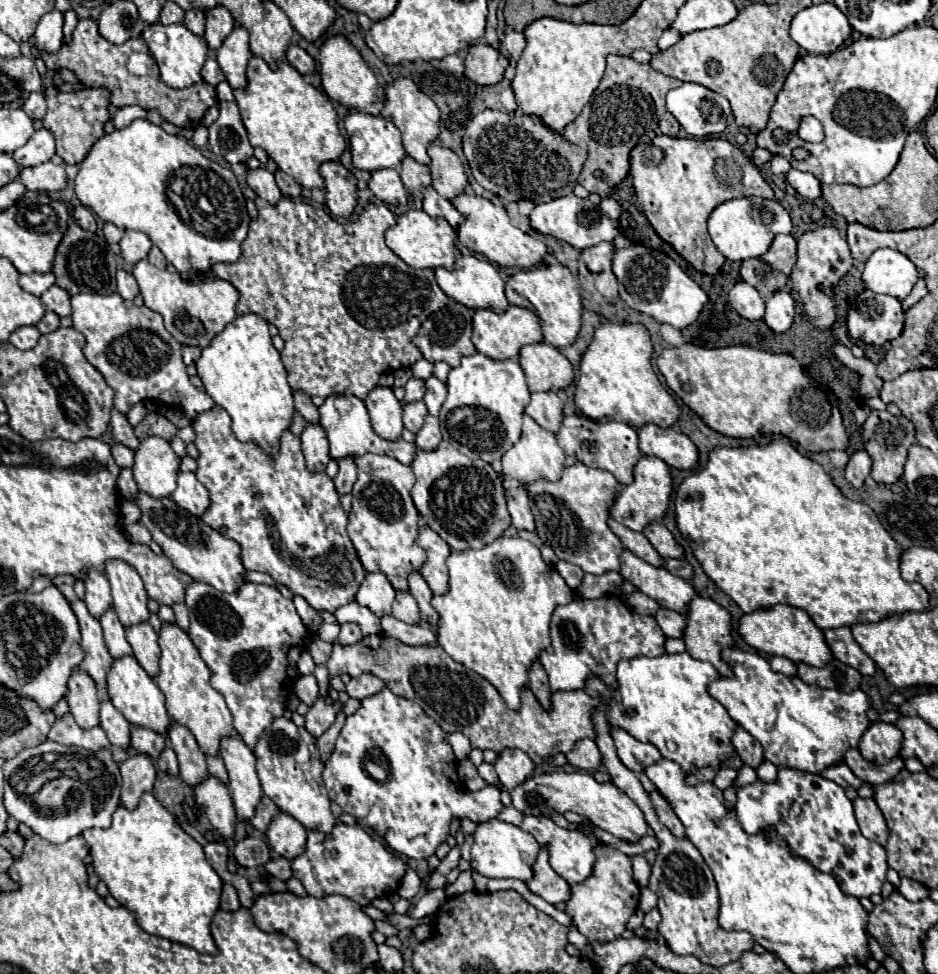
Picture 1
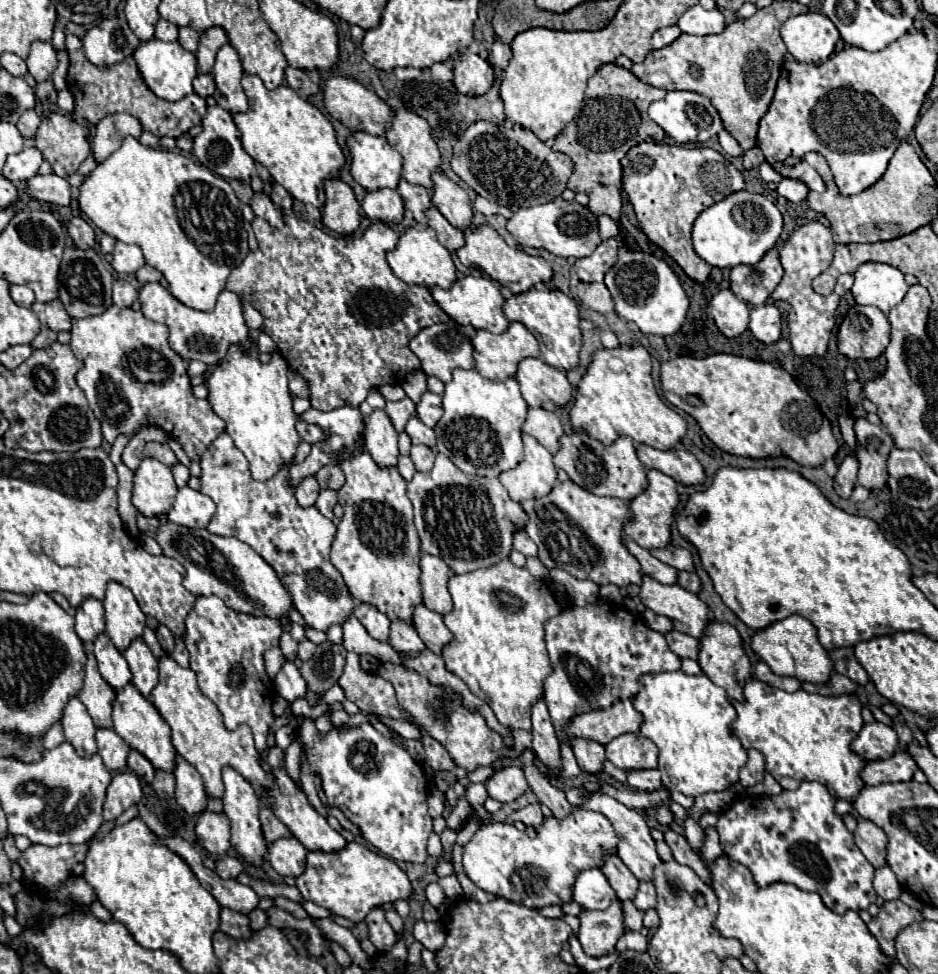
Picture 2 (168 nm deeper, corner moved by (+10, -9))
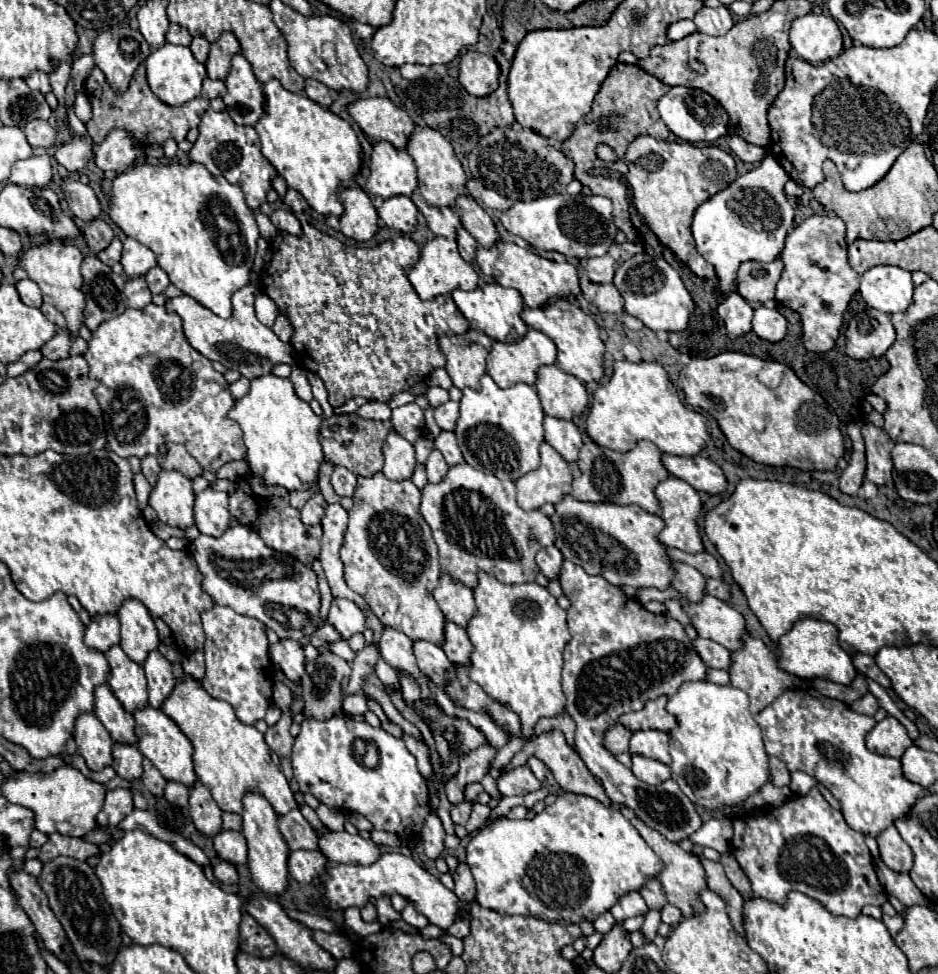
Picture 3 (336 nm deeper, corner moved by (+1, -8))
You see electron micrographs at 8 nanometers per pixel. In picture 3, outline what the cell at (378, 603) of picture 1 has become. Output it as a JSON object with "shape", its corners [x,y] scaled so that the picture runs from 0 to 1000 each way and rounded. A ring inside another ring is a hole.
{"shape":[[[409,643],[407,655],[405,655],[405,671],[418,686],[424,686],[441,694],[441,698],[448,702],[450,719],[463,717],[454,704],[452,692],[443,684],[443,676],[439,671],[439,657],[435,653],[431,653],[426,647],[420,647],[418,643]]]}

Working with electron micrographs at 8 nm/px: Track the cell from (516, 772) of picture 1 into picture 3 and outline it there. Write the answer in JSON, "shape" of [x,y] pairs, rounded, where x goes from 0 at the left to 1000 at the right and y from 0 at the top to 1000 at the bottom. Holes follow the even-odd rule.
{"shape":[[[563,786],[548,789],[544,793],[537,793],[531,799],[531,811],[535,817],[559,817],[563,813],[569,813],[578,807],[578,803],[567,795]]]}

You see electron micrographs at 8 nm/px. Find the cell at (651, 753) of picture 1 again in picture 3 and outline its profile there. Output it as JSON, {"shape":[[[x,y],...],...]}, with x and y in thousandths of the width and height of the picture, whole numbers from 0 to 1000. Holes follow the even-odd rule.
{"shape":[[[680,749],[672,758],[672,774],[689,776],[695,780],[701,780],[706,784],[714,784],[714,772],[712,772],[712,754],[704,749]]]}

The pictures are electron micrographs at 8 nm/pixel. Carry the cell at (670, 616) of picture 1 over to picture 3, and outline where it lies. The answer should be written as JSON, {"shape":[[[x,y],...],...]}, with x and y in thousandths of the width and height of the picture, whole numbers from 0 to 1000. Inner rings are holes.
{"shape":[[[742,655],[738,659],[738,663],[742,665],[744,674],[748,676],[748,680],[755,686],[770,686],[770,688],[776,686],[776,682],[778,682],[778,669],[772,663],[763,661],[759,657],[751,657],[751,655]]]}

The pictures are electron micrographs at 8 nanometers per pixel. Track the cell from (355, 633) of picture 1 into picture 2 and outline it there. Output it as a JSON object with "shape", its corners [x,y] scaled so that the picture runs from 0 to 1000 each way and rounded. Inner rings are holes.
{"shape":[[[351,658],[338,662],[336,672],[329,679],[323,679],[321,693],[327,699],[327,707],[338,716],[346,714],[364,695],[368,685],[368,666],[366,662],[355,662]]]}

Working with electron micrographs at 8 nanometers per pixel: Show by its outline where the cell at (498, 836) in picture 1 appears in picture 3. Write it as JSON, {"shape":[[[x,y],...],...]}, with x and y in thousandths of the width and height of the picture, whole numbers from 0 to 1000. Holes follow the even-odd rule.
{"shape":[[[601,813],[599,817],[593,819],[593,823],[588,828],[582,828],[576,836],[571,836],[567,842],[544,842],[544,840],[531,840],[522,846],[518,846],[516,850],[512,850],[503,862],[499,864],[497,871],[497,887],[501,889],[501,895],[507,903],[507,926],[516,932],[535,936],[535,938],[561,938],[561,940],[569,940],[569,943],[578,943],[582,947],[612,947],[616,949],[618,945],[633,945],[638,938],[650,934],[657,924],[670,916],[670,914],[682,914],[684,908],[689,906],[689,901],[699,899],[706,891],[706,883],[697,877],[697,873],[687,864],[687,860],[680,856],[680,852],[659,834],[652,832],[648,828],[644,828],[642,823],[629,819],[629,817],[620,817],[620,815],[610,815],[610,813]]]}

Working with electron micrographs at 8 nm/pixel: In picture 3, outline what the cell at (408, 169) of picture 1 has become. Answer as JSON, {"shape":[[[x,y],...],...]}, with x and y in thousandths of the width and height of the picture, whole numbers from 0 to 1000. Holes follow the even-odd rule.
{"shape":[[[441,197],[439,207],[443,209],[443,214],[452,220],[456,234],[465,240],[465,242],[475,242],[475,244],[486,244],[486,234],[490,232],[490,224],[482,214],[467,214],[467,211],[458,211],[446,197]]]}

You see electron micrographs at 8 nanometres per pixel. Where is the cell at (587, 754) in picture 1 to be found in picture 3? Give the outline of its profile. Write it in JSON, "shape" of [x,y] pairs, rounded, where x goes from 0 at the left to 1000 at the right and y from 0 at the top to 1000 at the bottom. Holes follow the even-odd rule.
{"shape":[[[655,745],[648,752],[644,752],[644,766],[652,772],[652,774],[661,774],[661,772],[670,772],[670,760],[672,760],[674,752],[665,745]]]}

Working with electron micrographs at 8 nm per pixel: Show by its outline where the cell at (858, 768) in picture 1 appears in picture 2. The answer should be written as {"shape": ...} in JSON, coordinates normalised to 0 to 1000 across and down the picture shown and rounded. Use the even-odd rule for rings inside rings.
{"shape":[[[958,769],[950,779],[924,783],[918,798],[924,806],[937,806],[937,804],[971,802],[975,792],[978,792],[978,785],[975,785],[973,777]]]}

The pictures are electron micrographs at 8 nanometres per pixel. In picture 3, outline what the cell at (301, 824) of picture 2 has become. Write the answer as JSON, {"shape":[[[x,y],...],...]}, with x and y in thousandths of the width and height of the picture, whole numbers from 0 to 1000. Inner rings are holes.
{"shape":[[[348,852],[339,856],[339,871],[352,885],[365,887],[397,887],[405,877],[403,869],[397,862],[388,862],[386,858],[375,858],[369,852]]]}

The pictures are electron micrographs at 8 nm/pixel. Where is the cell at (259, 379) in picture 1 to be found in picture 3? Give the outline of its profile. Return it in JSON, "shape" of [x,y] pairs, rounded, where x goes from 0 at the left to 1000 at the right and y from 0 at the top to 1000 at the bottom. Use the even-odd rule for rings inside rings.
{"shape":[[[292,384],[275,386],[273,390],[267,392],[264,405],[258,407],[256,411],[252,411],[252,415],[243,427],[249,429],[260,444],[260,456],[264,460],[262,472],[264,472],[269,485],[275,485],[286,497],[303,499],[309,505],[311,503],[326,503],[333,497],[337,497],[339,480],[345,474],[345,464],[343,464],[341,454],[339,454],[339,439],[343,435],[343,429],[333,423],[328,413],[318,409],[309,388],[299,388]]]}

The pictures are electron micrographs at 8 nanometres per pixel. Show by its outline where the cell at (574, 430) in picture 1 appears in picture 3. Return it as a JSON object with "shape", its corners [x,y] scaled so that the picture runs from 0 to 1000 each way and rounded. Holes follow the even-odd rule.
{"shape":[[[625,450],[614,474],[618,480],[618,491],[610,495],[610,509],[620,515],[680,517],[689,526],[701,528],[704,517],[697,509],[697,501],[704,493],[712,491],[712,483],[706,478],[704,468],[706,464],[691,452],[680,452],[670,464],[655,464]]]}

